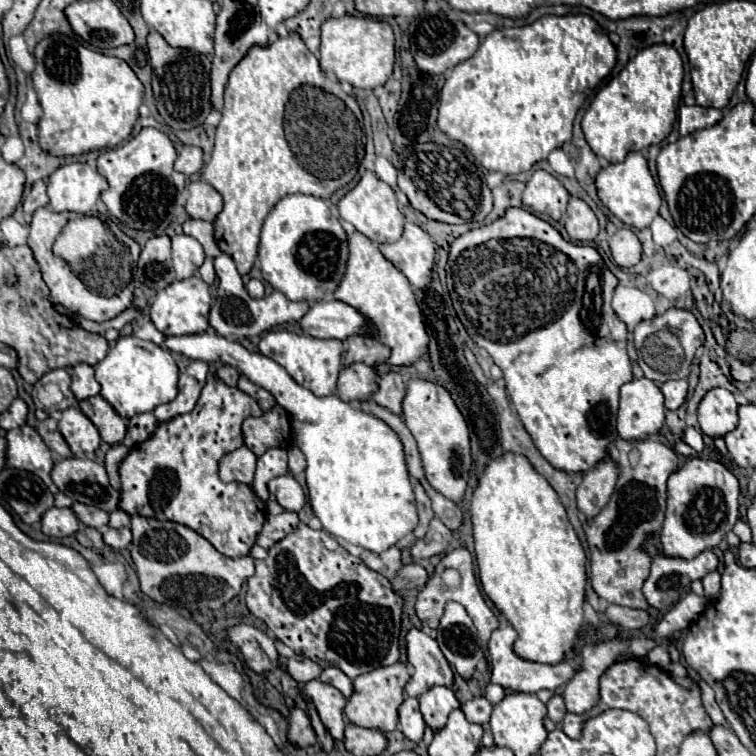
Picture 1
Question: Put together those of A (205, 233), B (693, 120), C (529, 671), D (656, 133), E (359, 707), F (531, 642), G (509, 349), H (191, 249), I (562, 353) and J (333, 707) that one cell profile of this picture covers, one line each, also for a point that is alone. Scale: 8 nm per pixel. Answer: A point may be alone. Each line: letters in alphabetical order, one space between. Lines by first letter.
A
B
C
D
E
F
G I
H
J

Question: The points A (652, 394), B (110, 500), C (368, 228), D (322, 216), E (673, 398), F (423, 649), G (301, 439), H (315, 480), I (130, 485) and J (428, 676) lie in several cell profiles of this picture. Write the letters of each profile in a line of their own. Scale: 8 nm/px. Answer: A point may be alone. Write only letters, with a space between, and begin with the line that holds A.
A
B
C
D
E
F J
G H
I

